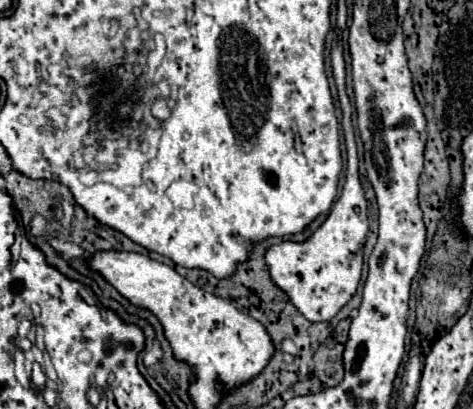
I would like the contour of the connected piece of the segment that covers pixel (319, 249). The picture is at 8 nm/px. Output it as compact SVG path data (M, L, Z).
M332 48L332 72L336 78L338 100L342 108L342 130L346 142L346 182L340 198L332 204L324 224L306 242L280 242L266 252L266 264L274 284L288 294L292 304L310 320L332 320L338 310L356 294L362 276L362 250L368 234L368 202L358 176L358 152L354 128L350 120L350 98L346 94L346 62L344 48Z

